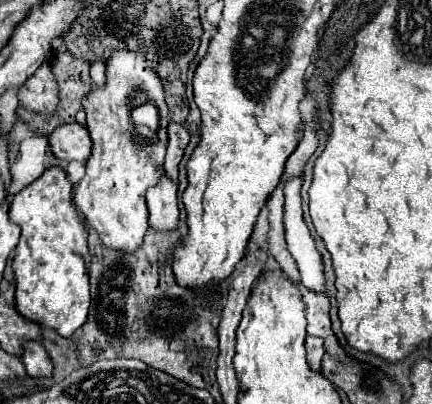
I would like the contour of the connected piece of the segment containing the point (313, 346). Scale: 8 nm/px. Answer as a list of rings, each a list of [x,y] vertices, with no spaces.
[[[307,336],[305,348],[307,348],[307,362],[309,362],[309,368],[315,370],[315,372],[321,372],[321,358],[323,358],[323,354],[325,354],[325,350],[323,350],[323,338]]]

